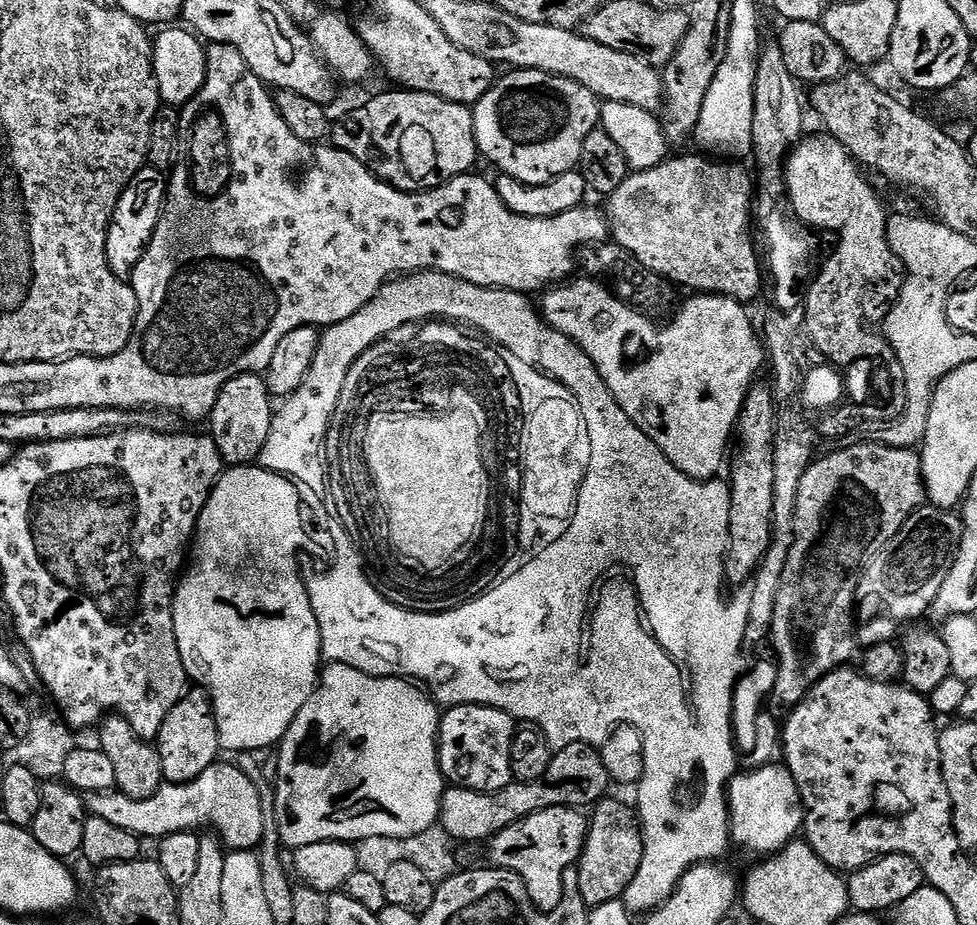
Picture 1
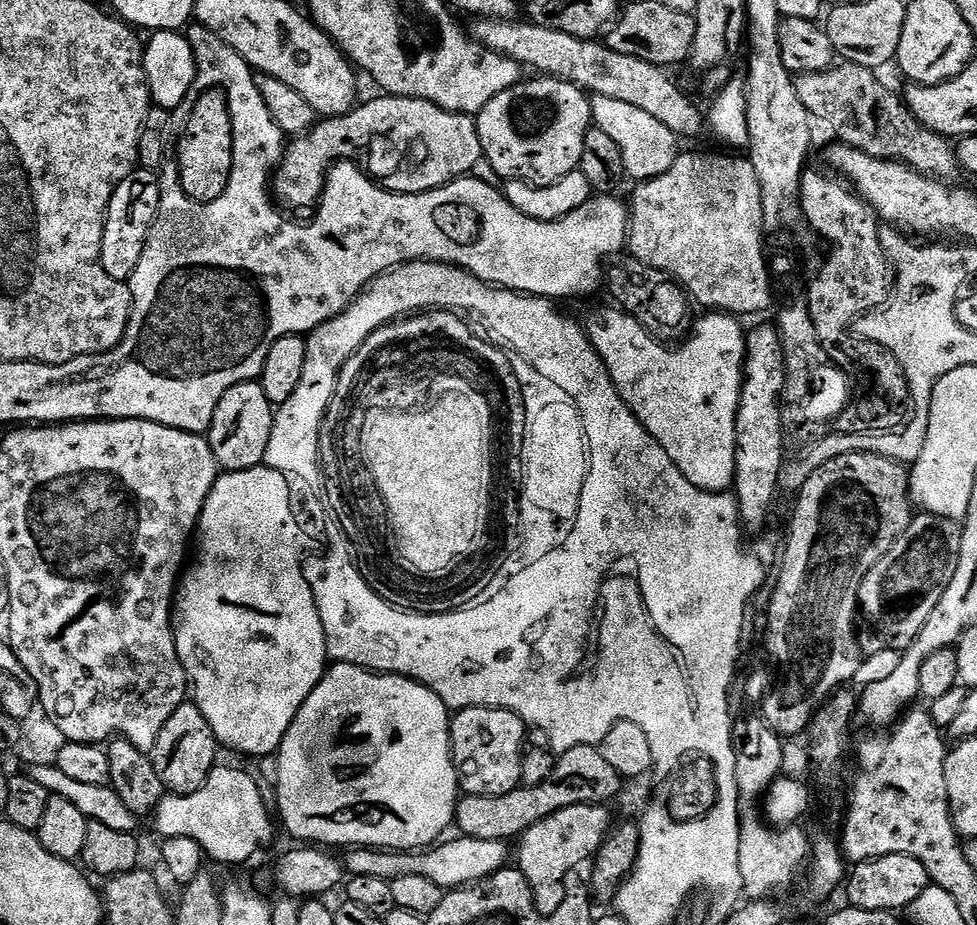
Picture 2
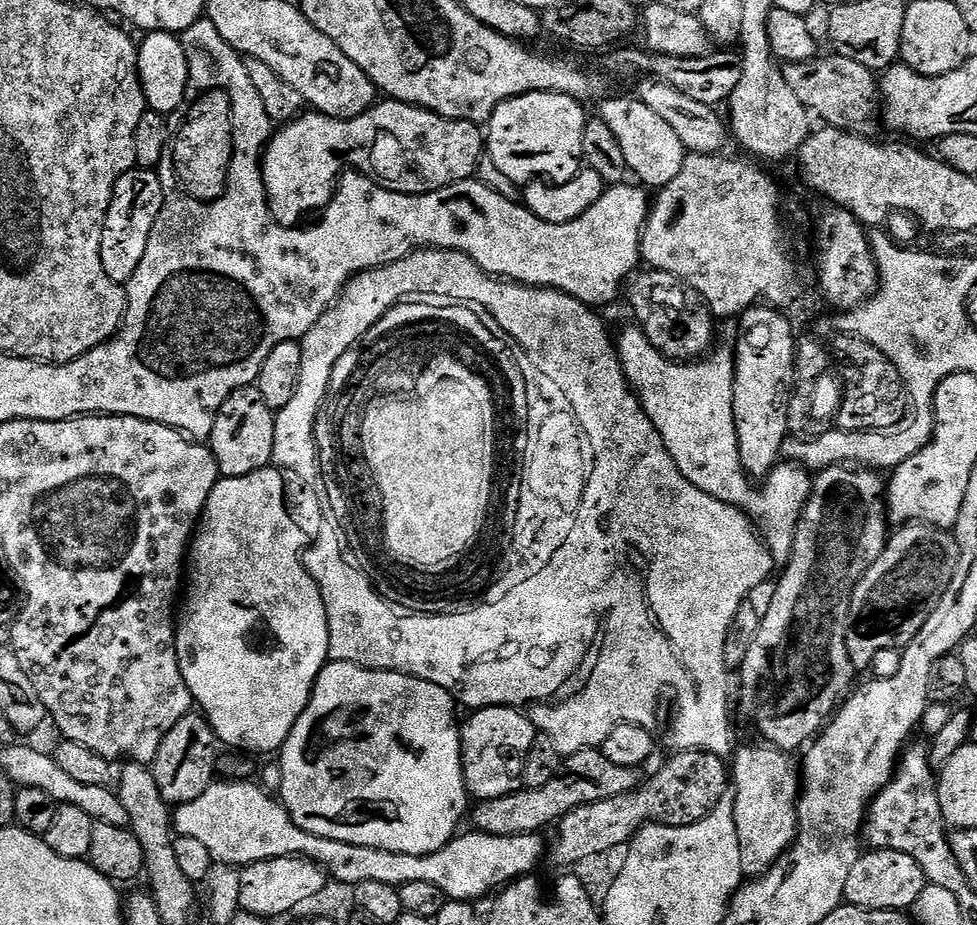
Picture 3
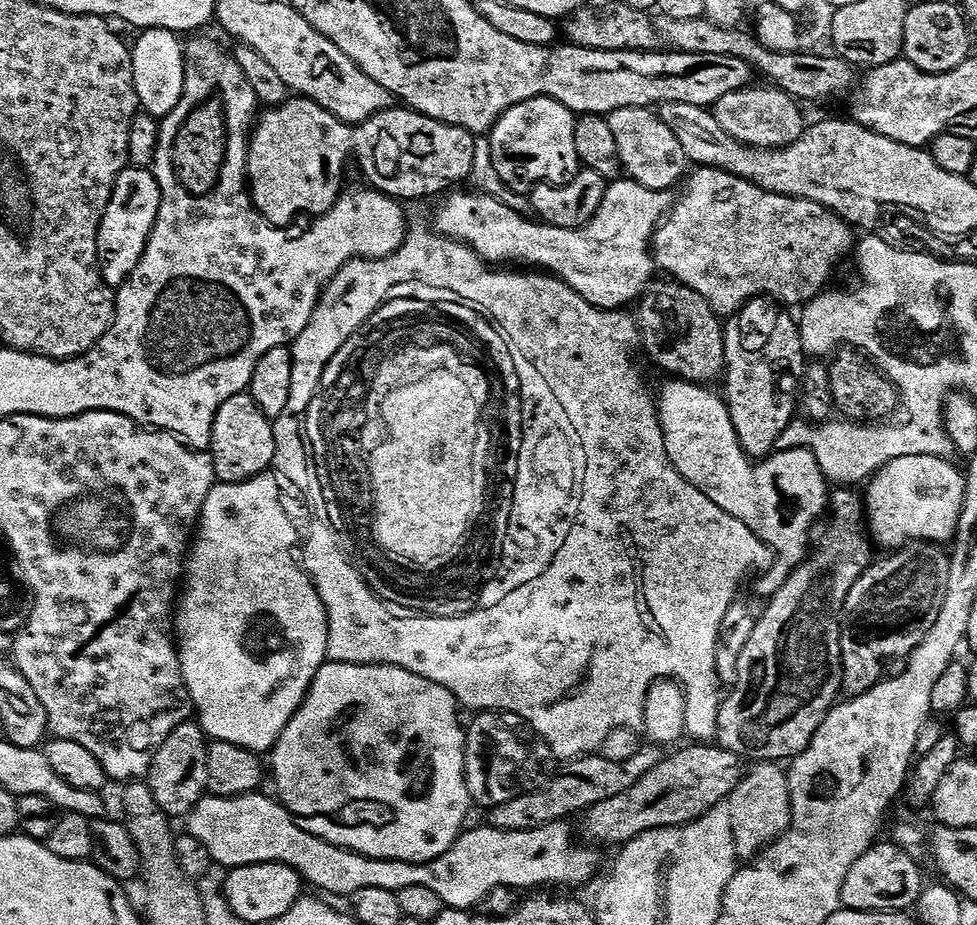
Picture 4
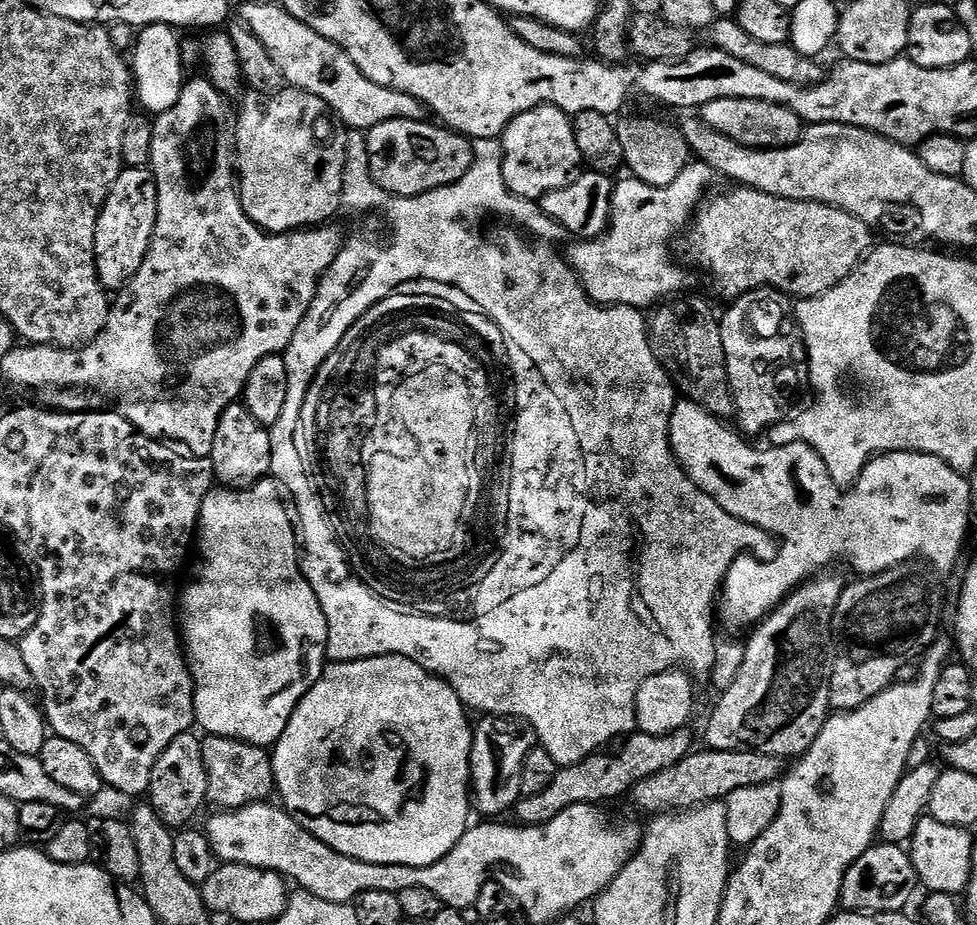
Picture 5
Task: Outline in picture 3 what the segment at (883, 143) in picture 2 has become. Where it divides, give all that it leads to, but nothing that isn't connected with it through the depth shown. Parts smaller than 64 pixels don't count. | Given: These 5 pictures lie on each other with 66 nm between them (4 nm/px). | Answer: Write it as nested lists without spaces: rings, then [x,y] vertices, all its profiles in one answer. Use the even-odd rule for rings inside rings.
[[[820,54],[814,60],[785,64],[783,69],[790,90],[794,90],[802,106],[806,106],[809,113],[816,115],[817,112],[827,127],[869,138],[875,137],[875,132],[882,128],[880,85],[873,69],[854,62],[854,58],[835,54]]]

